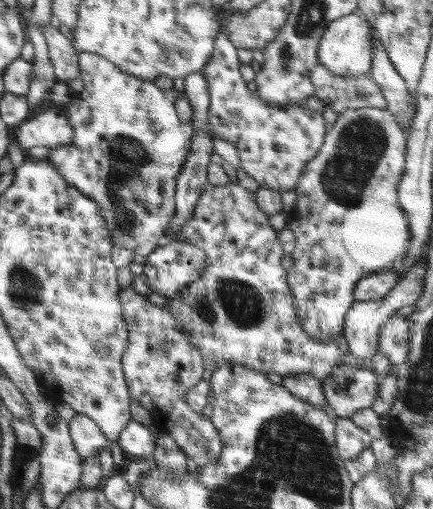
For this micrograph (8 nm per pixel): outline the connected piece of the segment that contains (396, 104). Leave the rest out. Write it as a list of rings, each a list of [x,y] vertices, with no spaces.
[[[376,30],[374,38],[374,55],[368,72],[381,88],[386,100],[386,108],[396,118],[397,124],[409,134],[413,116],[417,112],[415,98],[412,98],[404,80],[396,73],[386,48],[378,39]]]

